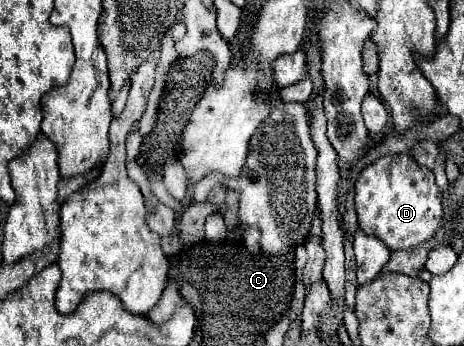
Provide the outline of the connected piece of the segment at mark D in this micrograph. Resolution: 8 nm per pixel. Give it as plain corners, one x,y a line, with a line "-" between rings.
409,154
383,156
369,164
355,182
355,210
359,228
379,238
389,250
413,250
431,240
443,220
441,192
427,166
417,164

